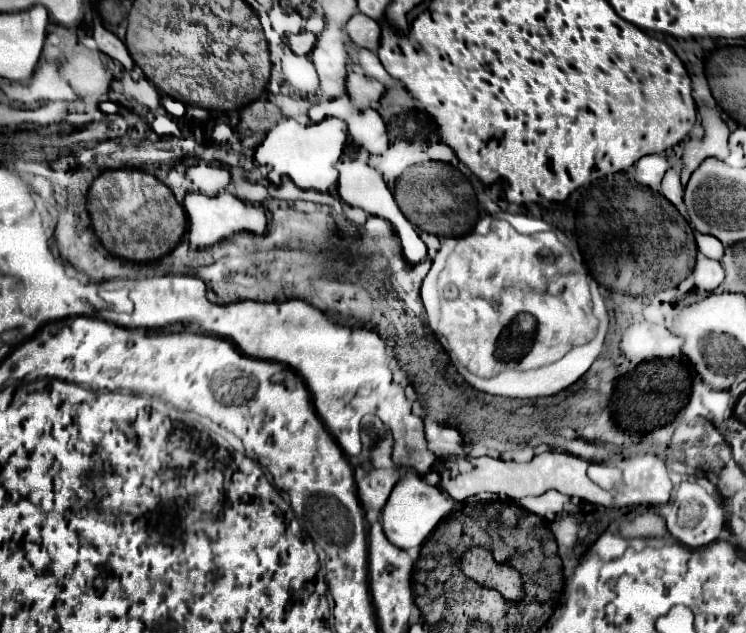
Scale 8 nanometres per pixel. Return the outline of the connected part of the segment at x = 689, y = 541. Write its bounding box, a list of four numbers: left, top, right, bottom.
[666,482,726,548]

